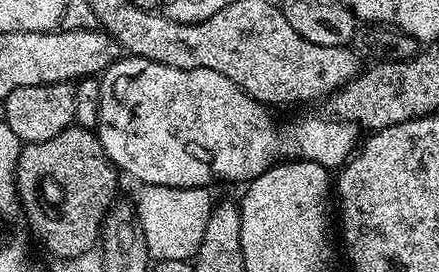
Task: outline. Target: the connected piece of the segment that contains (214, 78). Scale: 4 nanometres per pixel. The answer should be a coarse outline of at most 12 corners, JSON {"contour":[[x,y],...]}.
{"contour":[[129,55],[97,140],[141,185],[245,185],[295,159],[340,169],[336,117],[277,128],[215,69]]}

